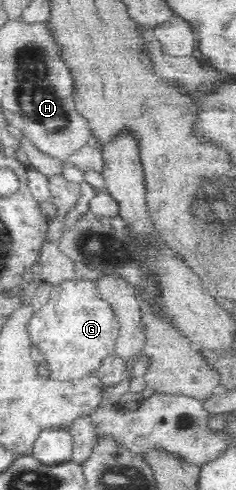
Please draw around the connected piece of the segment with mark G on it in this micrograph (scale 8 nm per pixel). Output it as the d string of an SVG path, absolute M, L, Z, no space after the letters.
M73 278L53 287L46 304L35 311L27 330L33 344L45 352L50 376L75 381L97 370L103 359L113 353L119 328L114 309L101 296L99 286L91 280Z

